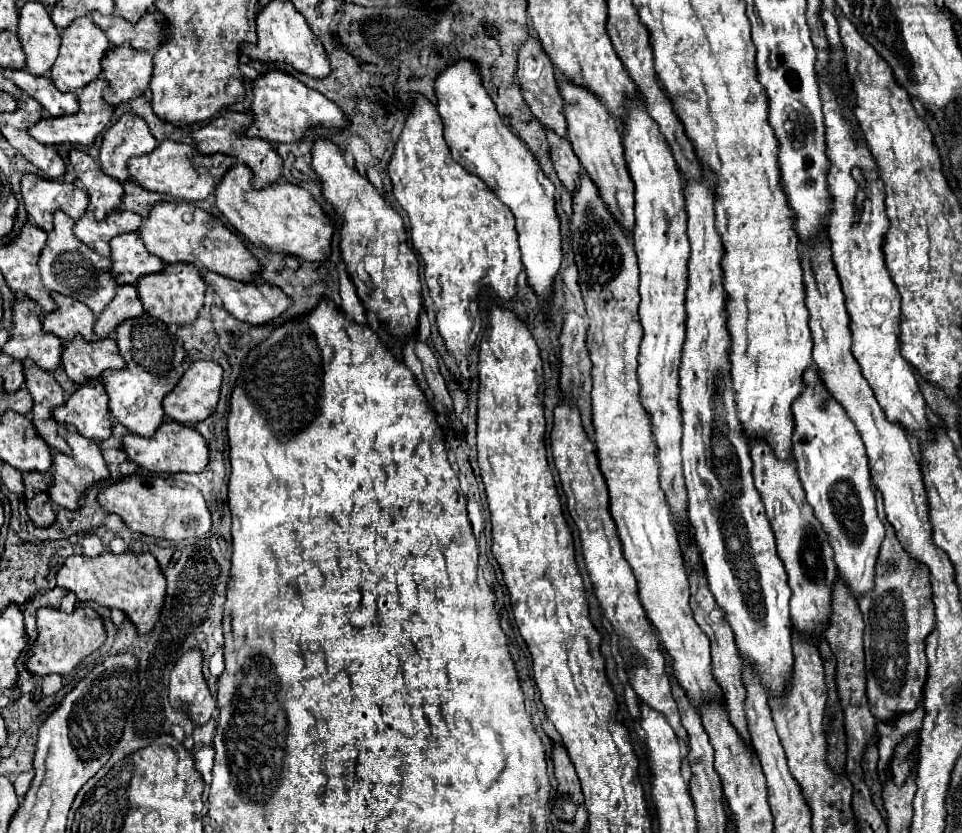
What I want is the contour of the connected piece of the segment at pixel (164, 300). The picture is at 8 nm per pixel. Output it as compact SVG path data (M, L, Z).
M170 263L160 273L148 273L148 277L140 277L136 285L140 293L140 301L144 311L150 317L156 317L168 325L186 325L192 323L204 305L204 291L206 283L200 277L200 271L190 263Z

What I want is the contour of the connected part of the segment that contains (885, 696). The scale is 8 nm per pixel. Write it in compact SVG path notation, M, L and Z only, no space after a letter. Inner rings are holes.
M876 491L876 503L878 503L878 517L886 527L886 537L880 545L878 561L876 561L876 577L874 577L874 591L864 593L858 597L860 611L864 615L866 631L864 631L864 657L866 657L866 693L870 711L878 721L890 721L900 711L914 711L916 703L922 697L924 685L926 685L926 655L924 655L924 641L928 633L934 629L934 609L930 599L930 581L928 581L928 567L916 559L908 559L908 553L900 547L896 539L894 527L888 523L880 491Z

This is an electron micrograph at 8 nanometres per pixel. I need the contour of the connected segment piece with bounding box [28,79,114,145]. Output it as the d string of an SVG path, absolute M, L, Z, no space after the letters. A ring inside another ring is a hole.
M104 79L90 81L84 89L80 89L80 97L78 97L80 111L78 111L78 113L64 115L64 117L50 117L50 115L44 113L44 117L28 129L28 135L34 137L36 141L44 143L44 145L60 145L60 143L92 145L94 139L96 139L96 135L108 127L110 117L112 117L112 111L114 111L114 109L102 99L102 91L104 91L106 87L108 87L108 81L104 81Z

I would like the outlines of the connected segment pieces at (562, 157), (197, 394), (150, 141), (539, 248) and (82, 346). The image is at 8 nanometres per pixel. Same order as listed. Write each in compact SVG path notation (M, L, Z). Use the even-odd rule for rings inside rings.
M552 129L546 131L546 137L548 137L548 143L550 143L550 157L552 157L554 169L560 177L560 181L572 193L578 185L578 173L582 171L580 161L576 157L576 153L572 151L568 139L556 137L556 133L552 133Z
M214 361L192 363L184 371L182 379L172 389L172 393L168 393L164 397L164 401L162 401L164 415L176 423L182 423L182 425L190 425L190 423L198 423L202 419L206 419L216 409L218 395L220 395L220 383L222 383L222 367L218 363L214 363Z
M124 113L112 127L104 131L102 145L100 145L100 169L118 179L128 179L126 165L132 157L150 153L158 141L150 133L148 123L138 117L136 113Z
M456 61L452 67L438 73L436 99L436 107L444 123L444 137L454 161L458 161L466 171L478 175L498 195L498 199L510 207L516 217L516 231L528 283L542 299L546 299L552 289L552 279L562 263L560 221L554 211L552 181L544 175L528 145L524 145L524 141L502 121L480 81L480 71L472 65L472 61Z
M76 335L64 345L62 367L74 383L82 385L86 379L100 377L104 369L122 369L124 359L120 357L114 339L84 341Z

